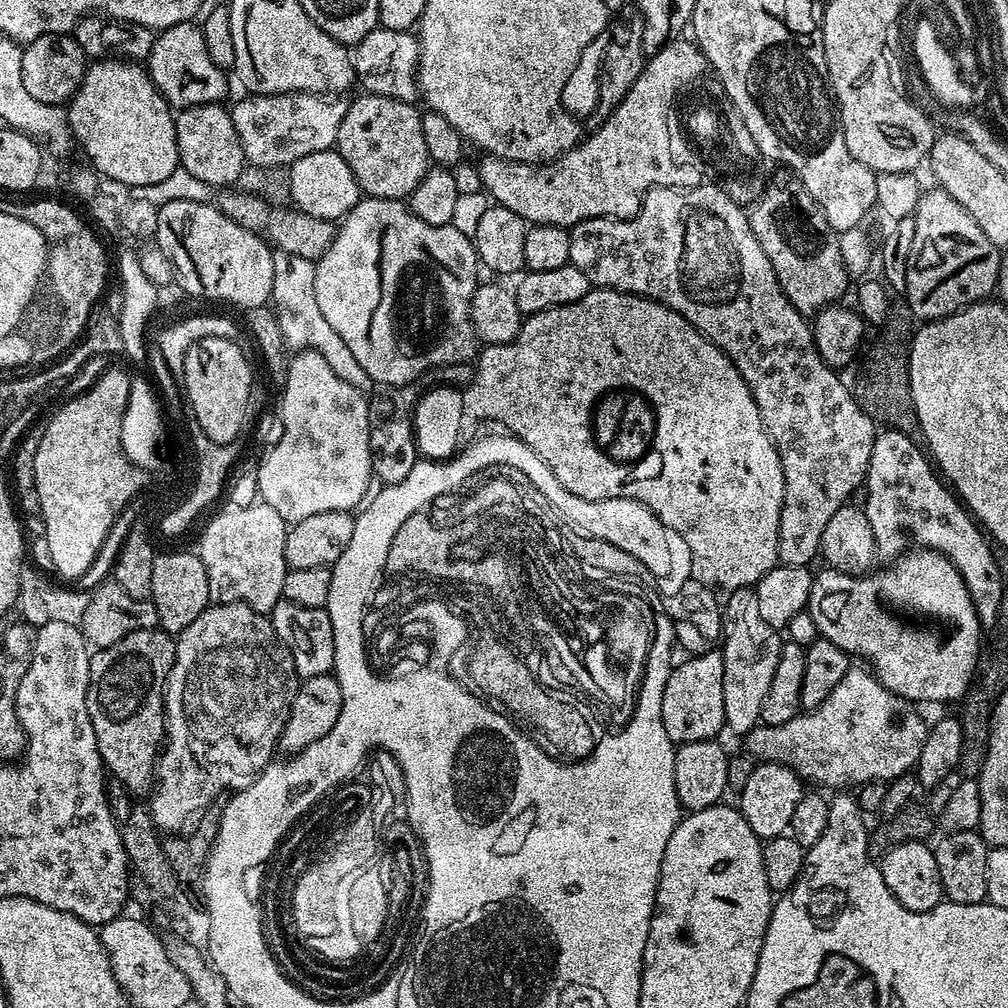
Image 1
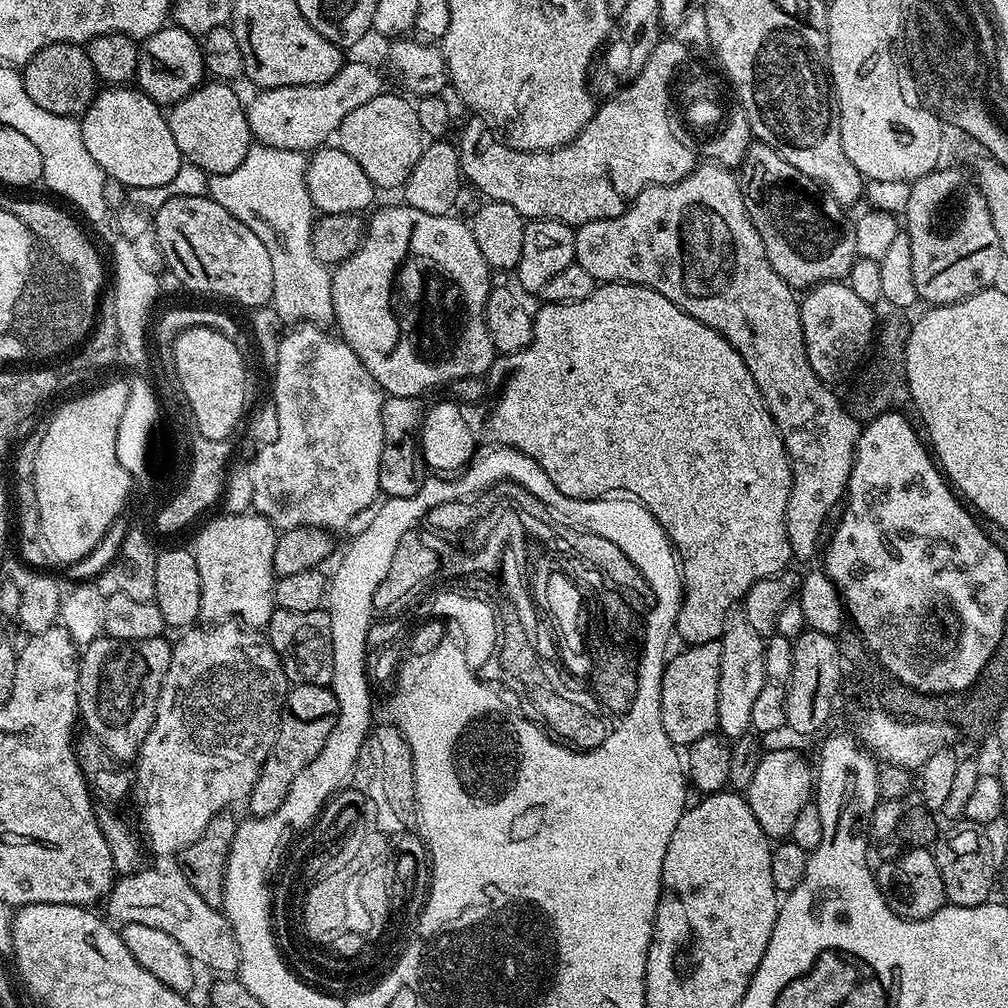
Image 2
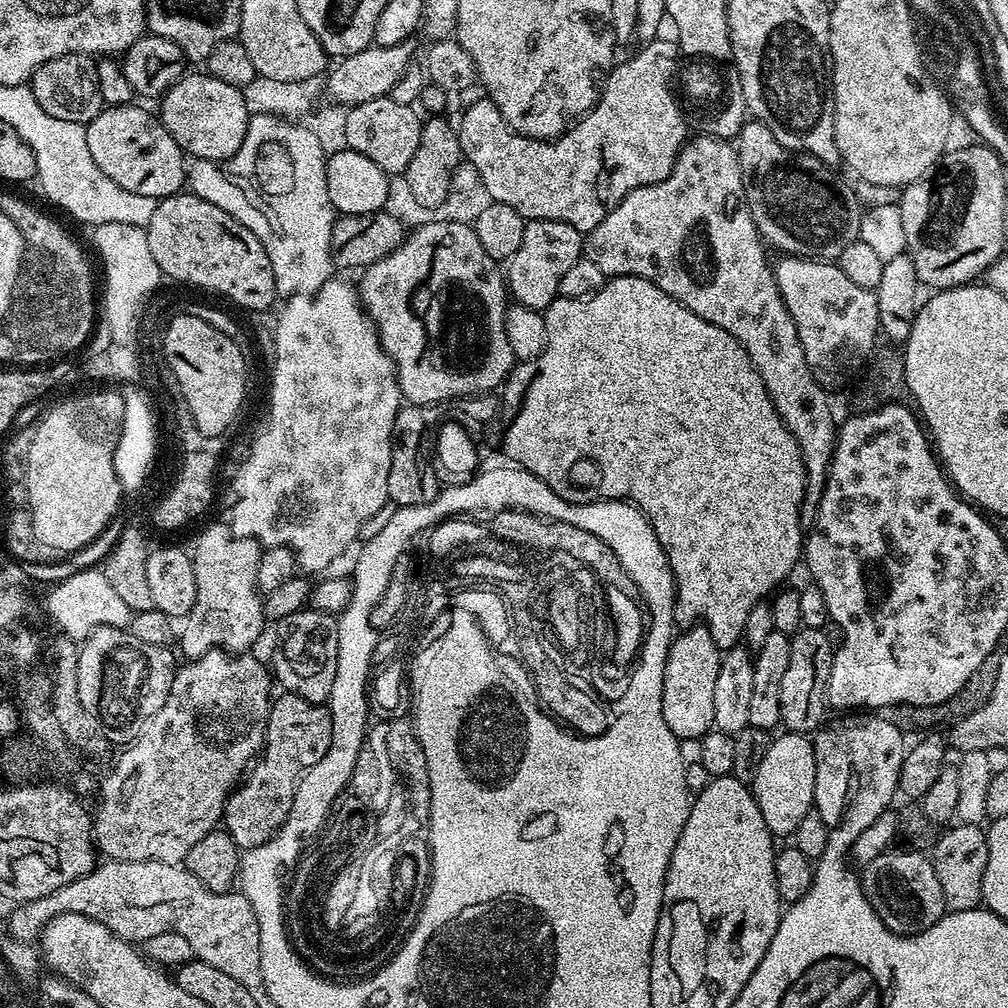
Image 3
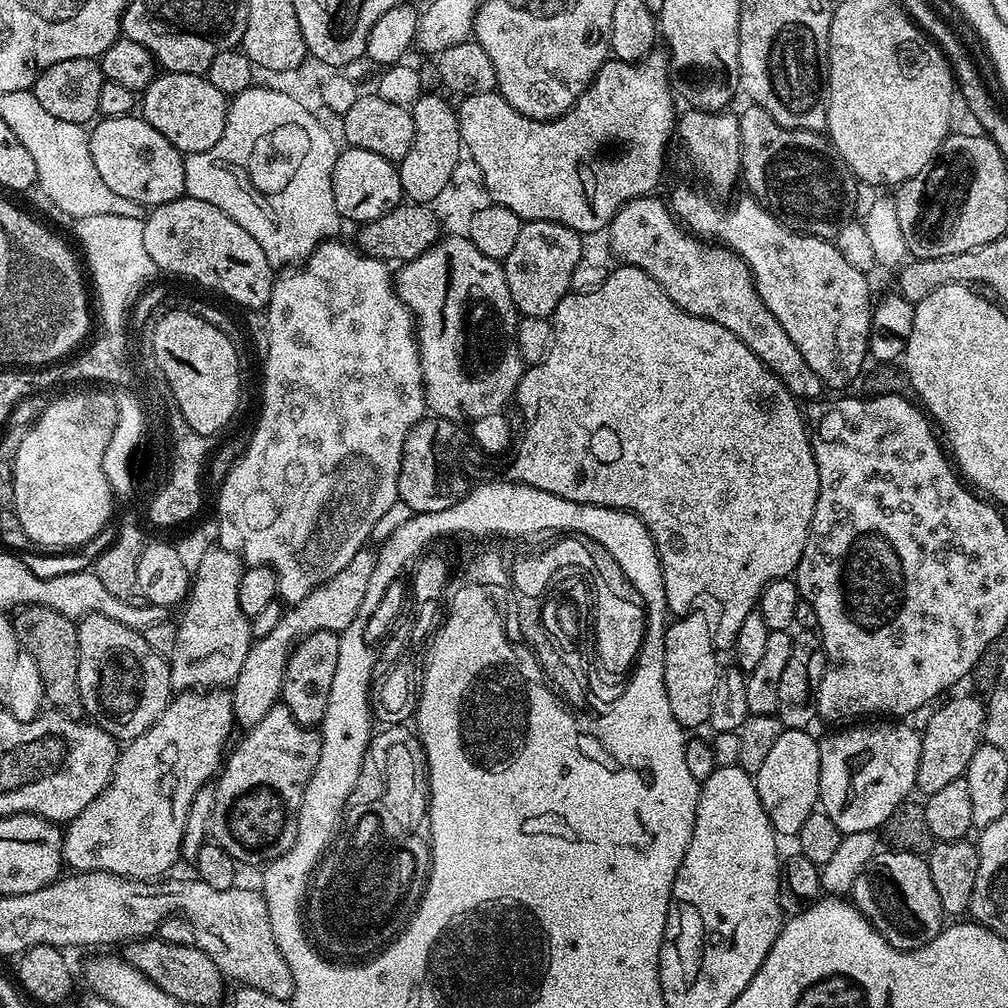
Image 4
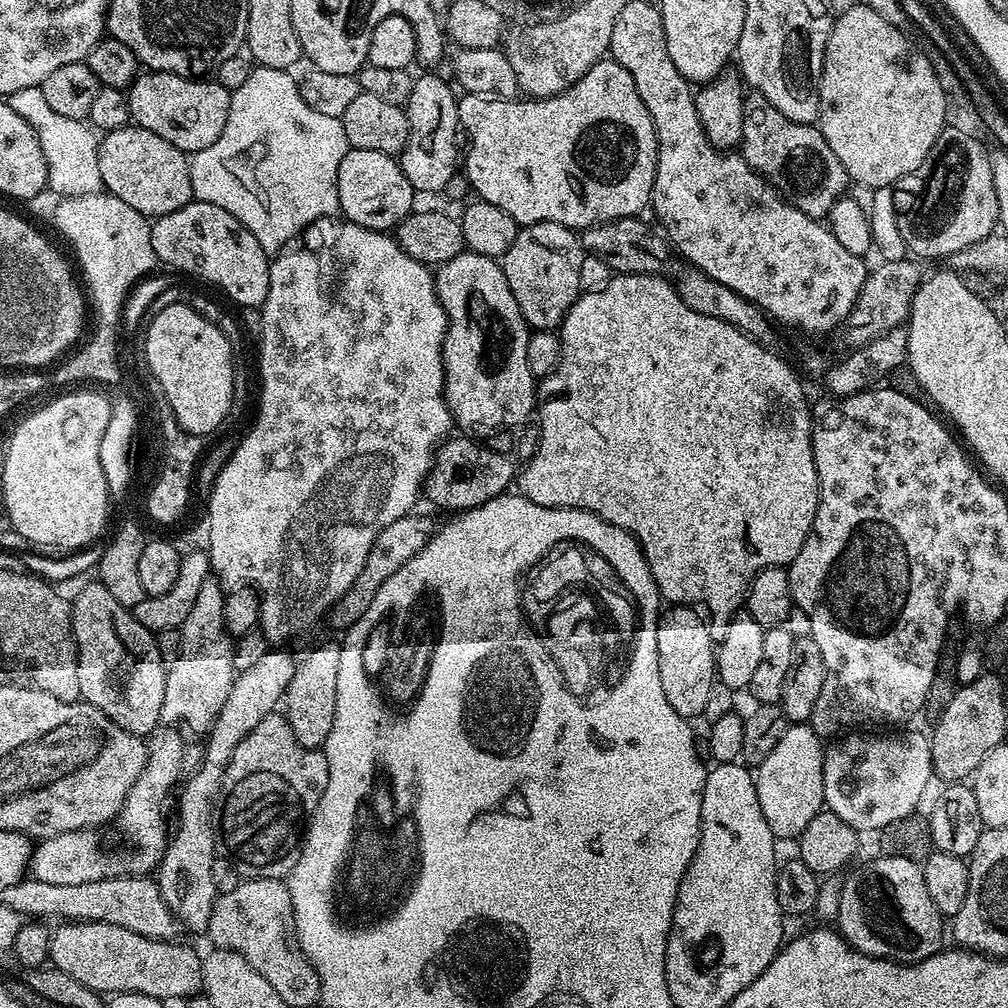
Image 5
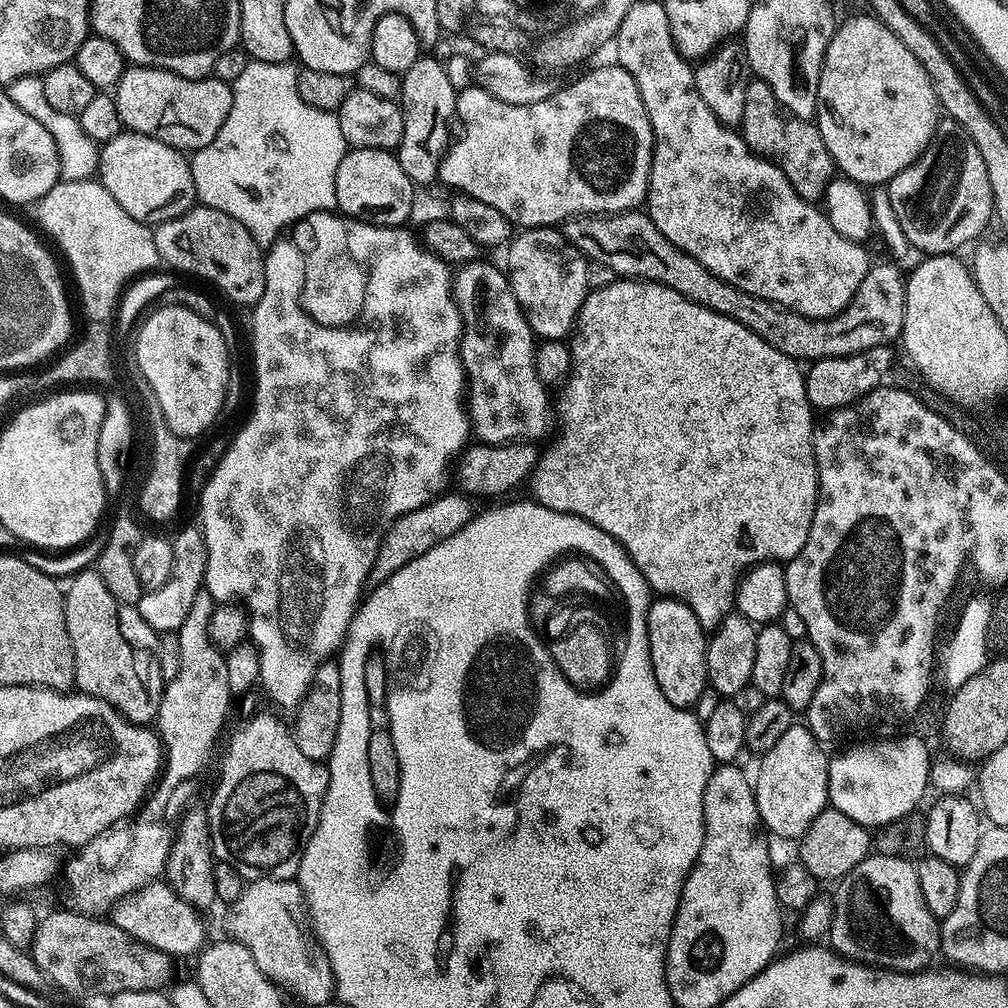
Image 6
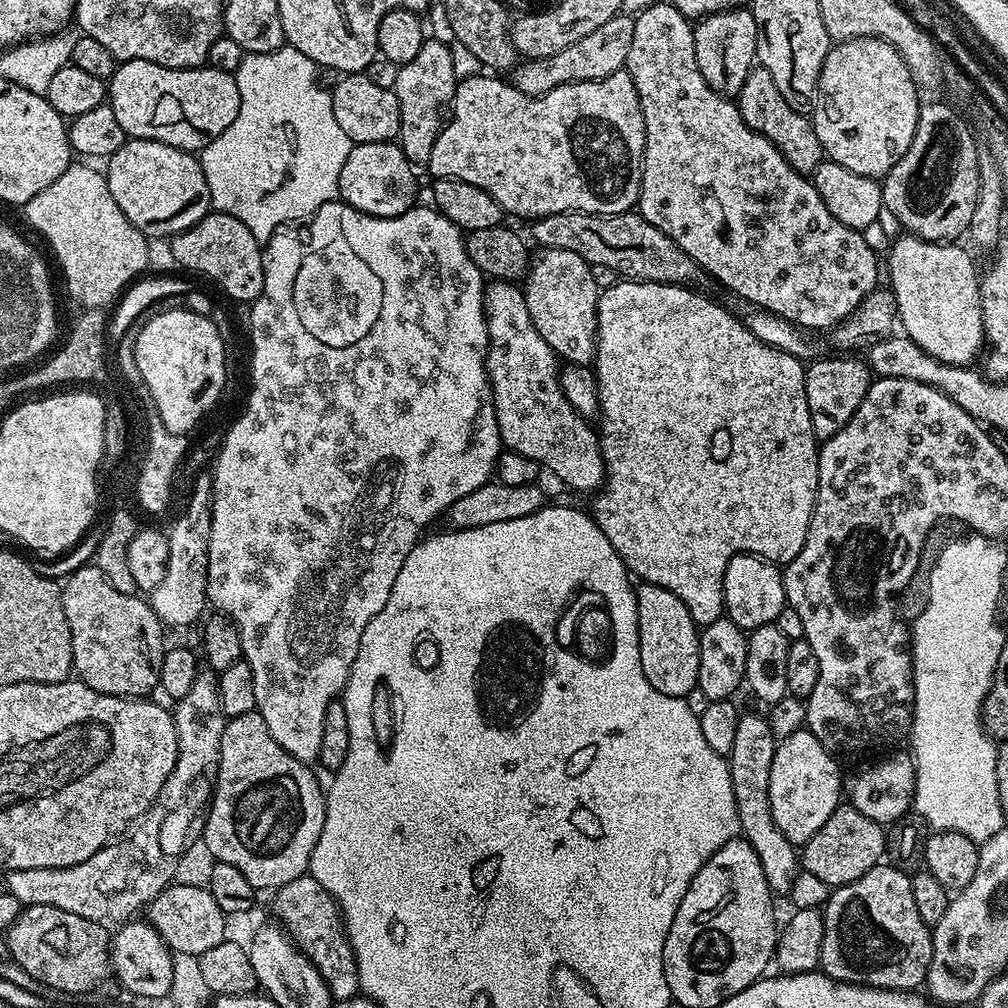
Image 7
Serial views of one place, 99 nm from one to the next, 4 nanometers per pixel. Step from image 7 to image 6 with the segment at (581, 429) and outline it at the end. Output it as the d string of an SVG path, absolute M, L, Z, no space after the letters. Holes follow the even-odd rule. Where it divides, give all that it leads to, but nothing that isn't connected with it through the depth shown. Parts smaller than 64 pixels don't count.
M483 259L476 260L473 264L465 264L455 273L454 295L456 304L460 307L460 316L464 320L464 335L460 338L460 361L464 363L464 375L466 377L466 404L470 409L470 428L475 439L482 444L509 445L513 442L540 442L540 439L547 434L554 426L554 404L548 401L549 389L545 388L543 382L536 376L536 349L537 341L534 339L532 327L526 322L524 312L520 308L518 298L514 298L514 290L510 286L507 275L500 272L492 264L484 264Z

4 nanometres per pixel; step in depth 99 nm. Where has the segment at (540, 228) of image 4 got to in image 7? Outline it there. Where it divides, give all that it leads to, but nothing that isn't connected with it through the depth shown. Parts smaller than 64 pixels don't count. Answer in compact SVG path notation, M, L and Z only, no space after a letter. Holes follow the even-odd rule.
M541 247L537 252L537 256L535 253L531 257L522 280L526 310L530 310L530 322L534 322L534 330L538 330L542 338L546 338L546 342L561 361L591 365L596 359L596 311L601 294L601 289L594 282L592 265L568 250Z

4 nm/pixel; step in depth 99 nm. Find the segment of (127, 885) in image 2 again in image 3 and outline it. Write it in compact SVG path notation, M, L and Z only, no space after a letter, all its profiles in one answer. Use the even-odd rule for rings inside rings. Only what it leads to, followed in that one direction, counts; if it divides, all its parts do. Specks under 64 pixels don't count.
M109 860L97 863L90 874L78 878L74 882L66 882L54 894L46 894L37 900L25 900L17 903L16 908L8 916L7 935L13 940L35 941L44 927L58 914L82 914L86 918L94 918L94 922L102 922L106 930L118 934L129 942L143 942L158 934L173 932L186 942L190 942L193 957L202 962L210 962L217 970L232 975L242 986L253 990L262 984L262 950L258 934L258 918L254 918L254 906L239 891L211 892L180 864L167 864L153 860Z

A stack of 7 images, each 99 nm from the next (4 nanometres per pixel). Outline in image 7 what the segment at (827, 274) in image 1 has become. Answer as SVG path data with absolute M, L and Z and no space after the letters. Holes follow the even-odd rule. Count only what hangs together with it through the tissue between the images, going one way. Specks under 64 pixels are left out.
M753 66L750 74L746 74L746 82L742 82L742 90L734 98L736 109L742 114L746 126L758 134L762 134L790 162L795 172L815 173L819 164L826 157L822 142L818 142L818 134L814 130L811 119L805 113L794 110L786 98L782 98L778 85L774 83L770 70Z

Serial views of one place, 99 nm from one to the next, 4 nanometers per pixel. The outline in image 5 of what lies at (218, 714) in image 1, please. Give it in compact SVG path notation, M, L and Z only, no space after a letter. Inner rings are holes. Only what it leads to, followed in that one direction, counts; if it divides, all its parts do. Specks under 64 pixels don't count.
M168 726L157 731L147 741L146 766L142 774L138 774L138 782L134 782L126 802L120 807L118 825L120 824L121 834L132 847L129 852L116 852L111 856L106 849L100 848L100 840L95 836L97 833L92 830L58 834L39 841L33 847L30 876L42 882L75 886L79 883L98 882L99 879L106 879L113 874L151 873L164 857L164 849L170 839L170 824L169 821L168 824L164 821L164 803L167 802L172 787L174 792L185 775L184 740L176 732L179 731L175 727Z

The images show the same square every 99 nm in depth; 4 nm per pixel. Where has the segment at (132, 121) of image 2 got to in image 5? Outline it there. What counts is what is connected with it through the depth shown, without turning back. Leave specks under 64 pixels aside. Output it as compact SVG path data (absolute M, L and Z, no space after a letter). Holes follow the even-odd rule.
M129 126L103 133L99 141L98 170L102 170L104 188L134 206L149 218L165 216L193 200L189 157L178 151L166 138L145 128Z

